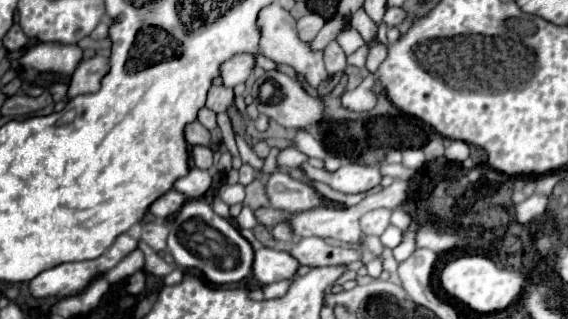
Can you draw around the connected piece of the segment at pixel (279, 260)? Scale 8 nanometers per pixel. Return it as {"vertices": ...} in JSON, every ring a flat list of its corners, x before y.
{"vertices":[[260,248,254,254,254,278,266,286,278,280,290,280,296,276,300,264,294,262,294,256,284,252,284,250,274,250,274,248]]}

